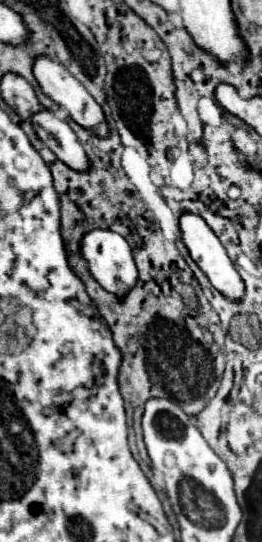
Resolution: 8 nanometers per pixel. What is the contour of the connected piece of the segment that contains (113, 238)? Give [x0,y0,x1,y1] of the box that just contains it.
[81,230,139,296]

